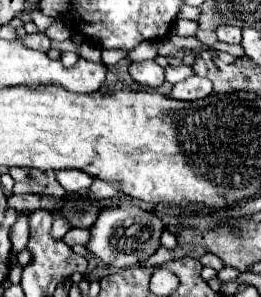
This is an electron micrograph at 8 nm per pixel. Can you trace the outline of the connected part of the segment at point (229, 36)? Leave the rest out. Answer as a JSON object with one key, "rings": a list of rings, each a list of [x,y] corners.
{"rings":[[[221,25],[217,27],[217,39],[225,41],[225,43],[239,43],[241,41],[241,29],[233,27],[233,25]]]}

